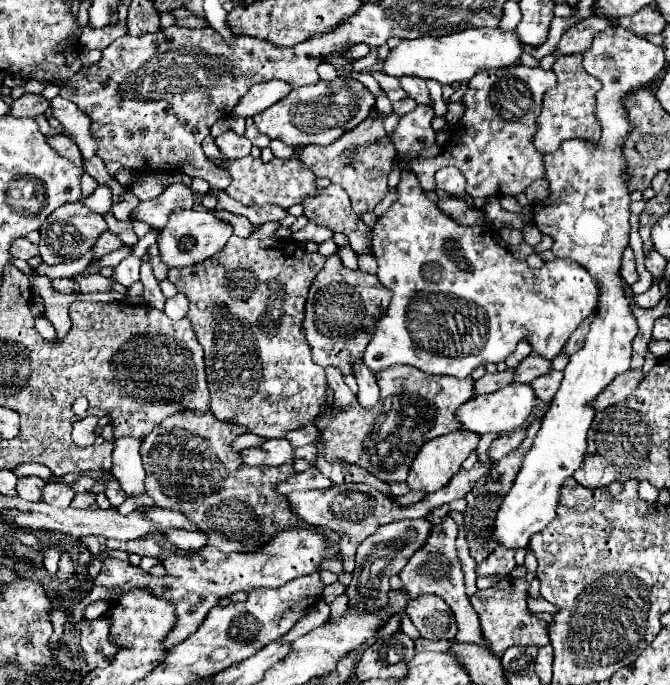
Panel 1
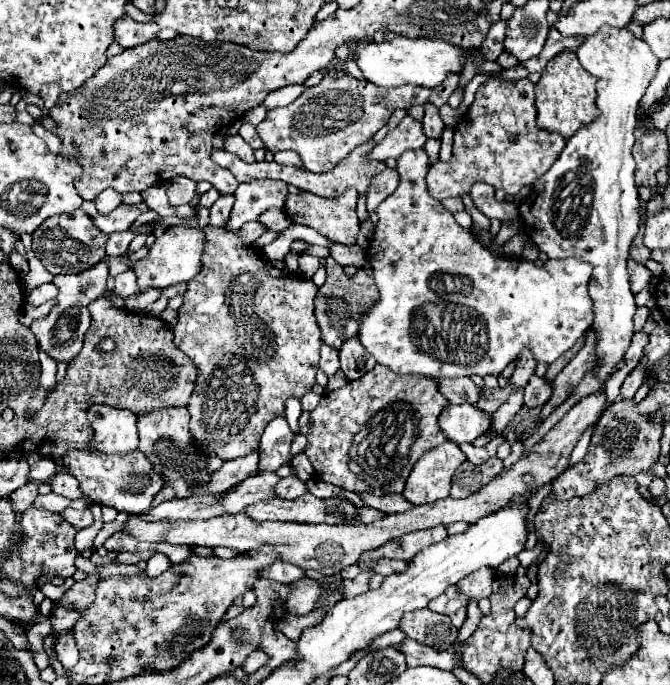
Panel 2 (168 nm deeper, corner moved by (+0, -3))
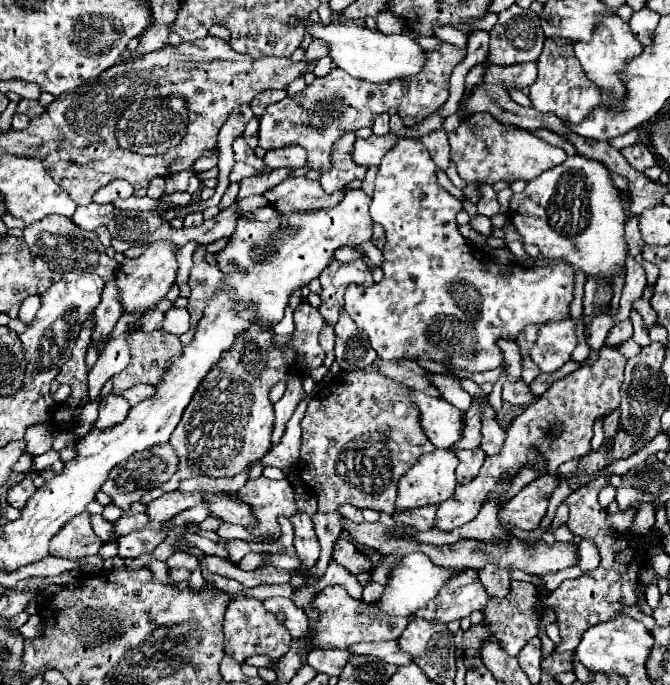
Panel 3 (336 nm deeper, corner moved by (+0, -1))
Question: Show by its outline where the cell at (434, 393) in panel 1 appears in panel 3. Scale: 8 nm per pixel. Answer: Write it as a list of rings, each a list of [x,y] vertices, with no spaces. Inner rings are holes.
[[[376,365],[340,373],[308,403],[302,419],[298,475],[318,499],[318,511],[336,511],[342,503],[392,513],[400,477],[420,455],[434,451],[420,427],[420,411],[408,401],[410,387],[380,375]]]

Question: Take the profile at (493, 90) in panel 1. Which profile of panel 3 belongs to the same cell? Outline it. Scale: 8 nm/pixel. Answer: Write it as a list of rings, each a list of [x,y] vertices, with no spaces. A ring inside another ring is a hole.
[[[474,113],[466,117],[456,131],[448,133],[448,139],[452,147],[450,159],[456,163],[458,175],[468,183],[468,187],[474,187],[476,183],[492,185],[496,181],[530,181],[544,173],[546,169],[560,165],[568,157],[564,149],[552,147],[550,143],[536,137],[528,129],[500,123],[490,113]]]

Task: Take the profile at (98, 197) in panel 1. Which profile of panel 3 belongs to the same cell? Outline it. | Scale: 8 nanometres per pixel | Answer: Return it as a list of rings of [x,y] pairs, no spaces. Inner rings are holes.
[[[116,179],[116,181],[104,185],[102,189],[96,191],[94,203],[104,205],[104,203],[112,203],[112,201],[116,201],[116,199],[128,199],[132,193],[134,193],[134,189],[132,189],[130,183],[126,183],[126,181],[122,181],[122,179]]]

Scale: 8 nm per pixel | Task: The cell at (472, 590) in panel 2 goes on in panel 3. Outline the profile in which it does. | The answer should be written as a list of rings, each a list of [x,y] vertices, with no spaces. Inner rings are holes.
[[[468,569],[460,573],[452,583],[440,589],[440,595],[420,611],[416,617],[424,617],[428,621],[450,623],[454,619],[462,619],[472,615],[478,609],[484,609],[490,601],[486,587],[482,585],[478,571]]]

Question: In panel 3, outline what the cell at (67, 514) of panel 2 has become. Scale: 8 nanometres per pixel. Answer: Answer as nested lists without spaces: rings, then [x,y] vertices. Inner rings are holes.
[[[84,511],[72,517],[54,537],[50,543],[50,553],[56,557],[66,559],[82,559],[96,555],[102,547],[102,541],[96,537],[90,525],[90,513]]]

